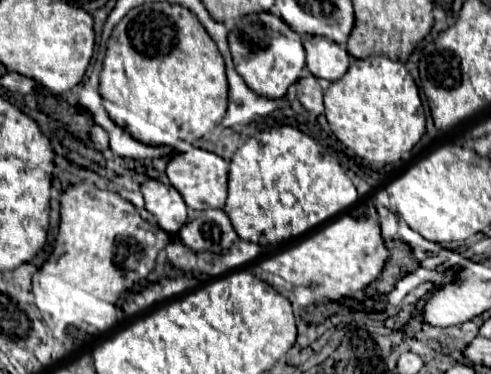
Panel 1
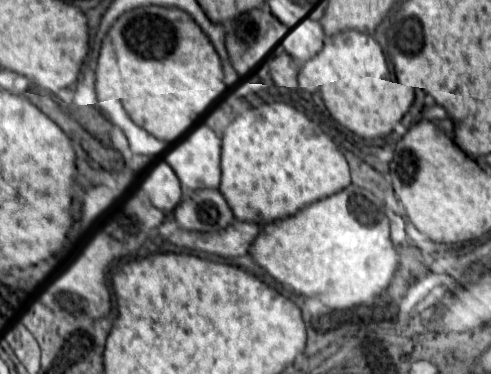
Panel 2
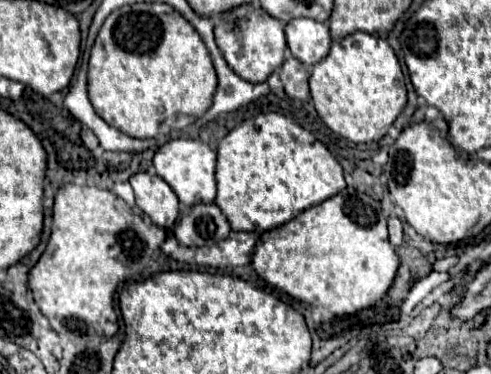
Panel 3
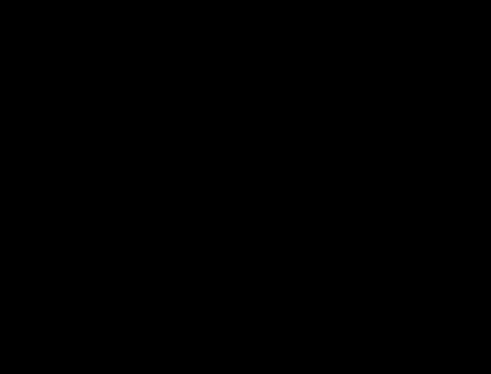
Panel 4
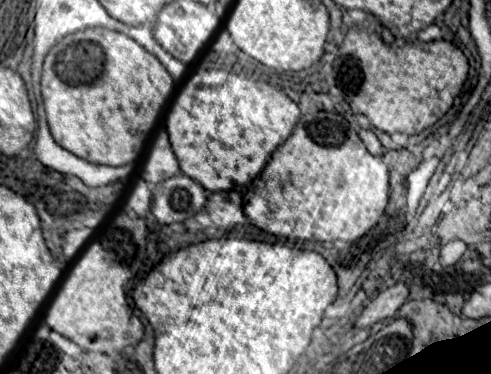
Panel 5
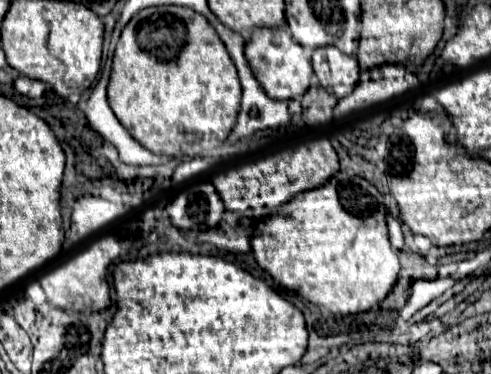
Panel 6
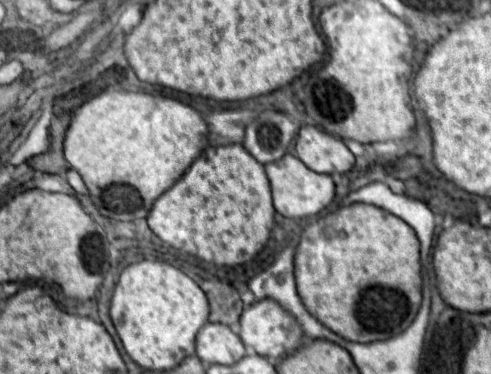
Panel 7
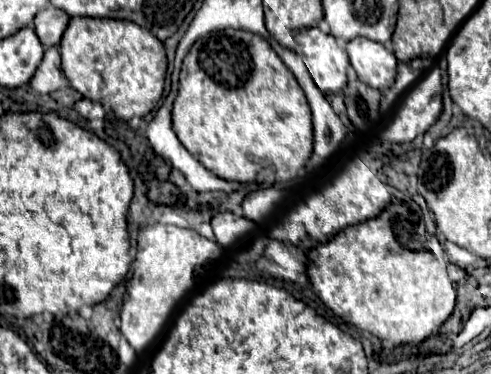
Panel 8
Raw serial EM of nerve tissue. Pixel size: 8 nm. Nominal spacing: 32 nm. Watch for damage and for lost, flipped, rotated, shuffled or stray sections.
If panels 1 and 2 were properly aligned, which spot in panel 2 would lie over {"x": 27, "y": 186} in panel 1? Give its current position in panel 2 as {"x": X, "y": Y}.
{"x": 47, "y": 186}

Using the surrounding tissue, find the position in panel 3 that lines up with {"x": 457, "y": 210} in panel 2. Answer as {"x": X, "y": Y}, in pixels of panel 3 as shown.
{"x": 452, "y": 208}

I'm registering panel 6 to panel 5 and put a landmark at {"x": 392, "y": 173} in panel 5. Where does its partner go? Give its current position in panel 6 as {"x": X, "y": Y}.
{"x": 400, "y": 271}

